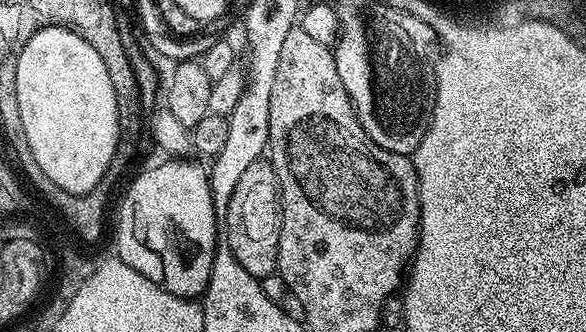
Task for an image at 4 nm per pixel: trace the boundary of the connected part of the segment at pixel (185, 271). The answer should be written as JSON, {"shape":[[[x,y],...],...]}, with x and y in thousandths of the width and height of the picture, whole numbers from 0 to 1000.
{"shape":[[[314,473],[278,482],[270,500],[247,512],[220,560],[206,636],[200,645],[198,774],[213,789],[237,831],[251,831],[258,855],[307,898],[341,901],[360,843],[363,774],[374,738],[374,648],[363,623],[352,503],[334,500]]]}

